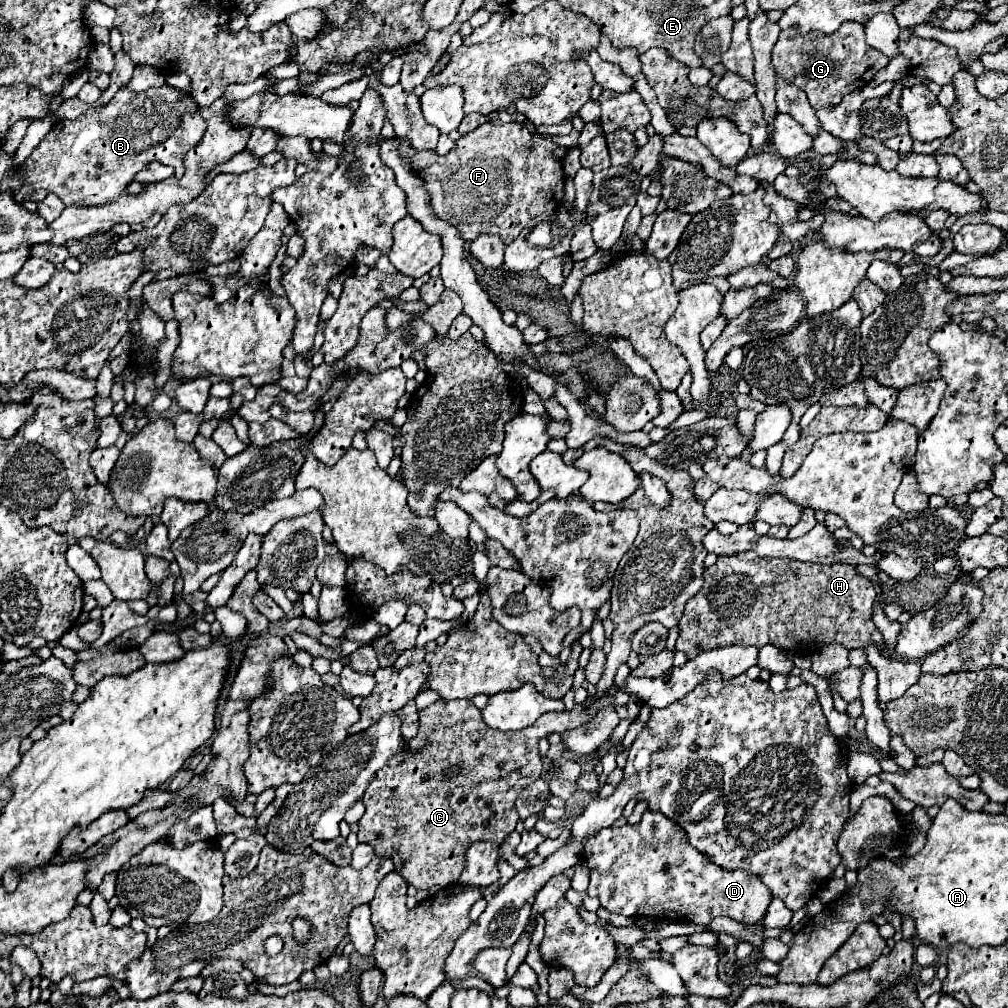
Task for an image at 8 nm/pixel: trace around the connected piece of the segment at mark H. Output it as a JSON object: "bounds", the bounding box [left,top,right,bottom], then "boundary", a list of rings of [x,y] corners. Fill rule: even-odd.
{"bounds":[677,551,885,659],"boundary":[[[749,551],[749,553],[741,553],[741,555],[721,555],[715,565],[711,565],[703,571],[703,579],[705,579],[703,587],[699,589],[699,593],[695,597],[691,597],[687,601],[685,613],[679,621],[681,633],[677,639],[677,651],[683,651],[689,659],[693,659],[693,655],[699,655],[701,651],[711,651],[711,649],[727,647],[727,645],[741,645],[741,647],[753,645],[757,649],[761,649],[763,645],[775,645],[777,649],[785,649],[785,651],[805,651],[803,655],[813,655],[815,651],[819,651],[823,645],[829,645],[829,643],[839,643],[849,651],[851,649],[865,649],[867,645],[875,645],[879,651],[885,647],[885,639],[881,639],[881,633],[877,631],[877,627],[871,621],[873,601],[875,601],[877,593],[875,593],[871,581],[867,577],[859,575],[855,571],[855,567],[851,567],[851,565],[843,565],[843,563],[821,565],[821,563],[803,563],[803,561],[795,561],[795,559],[765,559],[765,557],[753,555],[753,551]]]}

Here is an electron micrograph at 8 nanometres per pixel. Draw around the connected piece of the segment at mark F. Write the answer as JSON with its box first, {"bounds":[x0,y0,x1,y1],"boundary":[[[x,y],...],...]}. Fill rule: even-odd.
{"bounds":[399,123,580,245],"boundary":[[[483,123],[475,131],[461,135],[455,147],[445,157],[439,157],[435,151],[415,151],[405,139],[399,139],[399,145],[401,155],[409,159],[409,163],[417,167],[417,171],[421,173],[425,187],[431,195],[431,207],[435,209],[435,213],[441,219],[455,225],[465,241],[473,241],[483,233],[493,233],[501,235],[501,239],[509,245],[533,217],[545,211],[553,211],[555,207],[561,205],[565,173],[559,161],[553,157],[553,153],[557,147],[569,148],[578,145],[579,136],[580,132],[577,129],[573,129],[569,135],[539,137],[519,123],[507,125]]]}

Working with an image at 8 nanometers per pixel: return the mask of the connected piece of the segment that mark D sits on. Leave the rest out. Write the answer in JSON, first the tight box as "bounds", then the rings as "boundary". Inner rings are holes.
{"bounds":[581,811,773,923],"boundary":[[[645,811],[637,825],[623,825],[623,827],[609,827],[601,829],[597,835],[589,837],[583,843],[581,851],[583,861],[589,867],[591,883],[587,889],[589,897],[599,897],[601,907],[611,913],[619,913],[625,917],[659,917],[659,919],[681,919],[691,923],[709,923],[713,917],[725,915],[739,923],[759,923],[763,921],[767,907],[773,899],[769,887],[757,879],[757,875],[749,871],[725,871],[717,867],[709,857],[701,855],[691,843],[687,841],[685,831],[671,821],[669,817],[653,811]]]}

